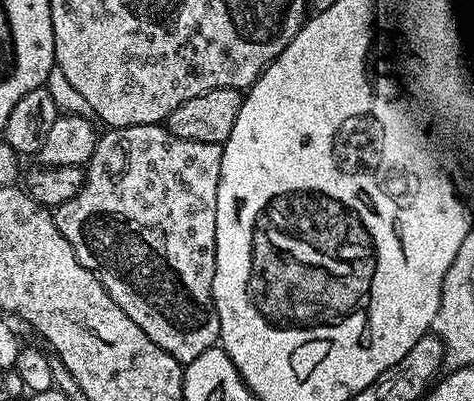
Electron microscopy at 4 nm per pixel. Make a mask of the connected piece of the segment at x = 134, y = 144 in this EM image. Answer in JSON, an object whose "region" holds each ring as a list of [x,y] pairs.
{"region":[[[162,125],[148,126],[114,126],[106,129],[98,137],[93,154],[83,170],[83,181],[77,187],[77,193],[71,200],[56,207],[55,223],[67,244],[71,244],[71,252],[75,252],[75,260],[83,264],[87,272],[91,272],[103,284],[103,288],[115,300],[118,308],[125,313],[137,327],[151,339],[163,352],[167,352],[176,362],[188,364],[195,356],[203,356],[213,346],[218,345],[221,333],[219,320],[213,310],[213,281],[215,280],[215,200],[217,185],[221,175],[221,146],[207,144],[195,140],[179,140]]]}

